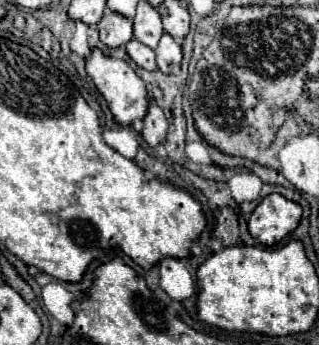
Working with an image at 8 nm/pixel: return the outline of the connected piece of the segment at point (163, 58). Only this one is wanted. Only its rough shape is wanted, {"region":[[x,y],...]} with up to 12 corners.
{"region":[[164,33],[156,47],[162,73],[180,67],[182,45]]}

